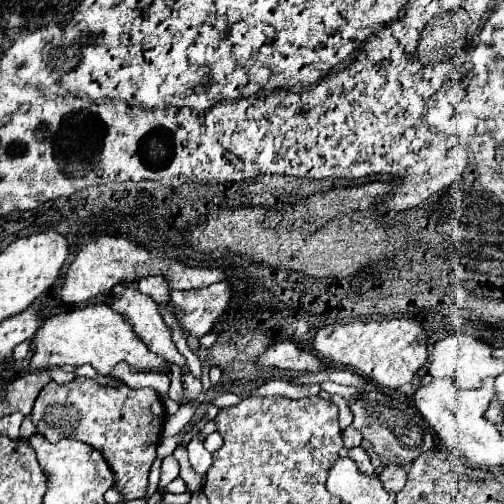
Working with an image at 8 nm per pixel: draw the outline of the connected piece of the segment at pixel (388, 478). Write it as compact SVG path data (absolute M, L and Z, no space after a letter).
M388 465L378 477L388 493L398 493L406 483L406 469L398 465Z

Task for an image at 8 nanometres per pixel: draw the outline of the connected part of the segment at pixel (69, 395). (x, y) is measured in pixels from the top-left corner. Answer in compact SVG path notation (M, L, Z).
M76 377L70 383L58 385L50 381L38 395L36 407L32 411L32 421L38 427L38 433L42 433L50 443L56 443L60 439L76 439L88 445L94 445L106 463L110 465L114 473L114 485L122 493L124 501L140 499L146 495L148 489L148 473L156 459L156 445L160 441L160 431L166 419L166 411L162 405L160 395L154 389L130 389L126 385L122 387L108 387L100 385L96 379Z

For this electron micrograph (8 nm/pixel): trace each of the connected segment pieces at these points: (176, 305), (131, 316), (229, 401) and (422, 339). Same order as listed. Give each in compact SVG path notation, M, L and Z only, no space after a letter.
M222 281L204 289L172 291L168 305L188 339L206 335L228 307L230 297L232 289L226 281Z
M134 283L126 285L122 297L114 301L112 309L124 315L124 321L132 325L136 337L140 337L140 341L144 341L148 349L152 349L156 355L164 357L172 365L186 367L186 359L174 347L170 329L166 327L158 305L148 295L140 293Z
M223 393L210 401L211 404L216 405L219 408L230 407L236 405L242 400L241 397L232 393Z
M382 319L336 323L320 329L314 337L314 349L334 365L348 365L380 385L398 389L414 379L418 369L428 361L426 333L416 319Z

